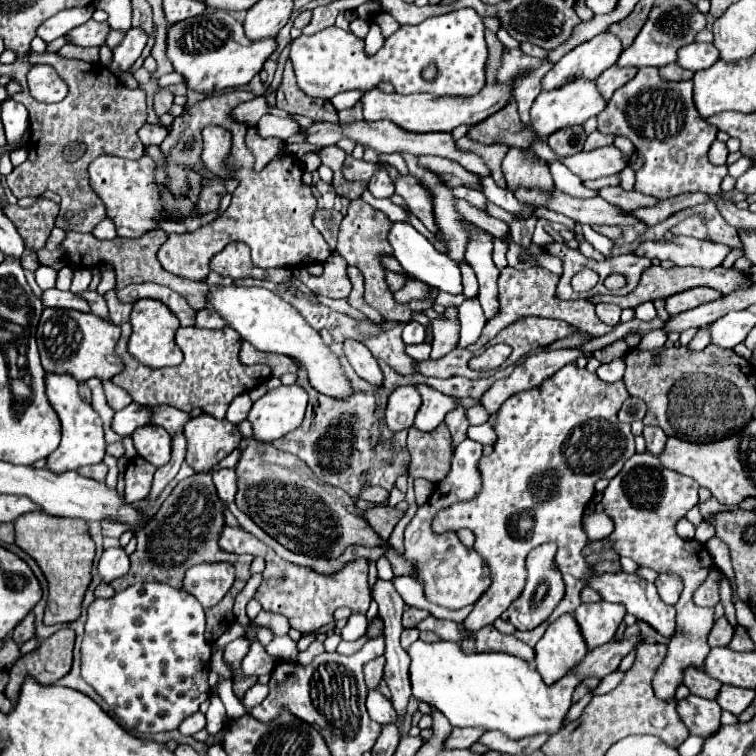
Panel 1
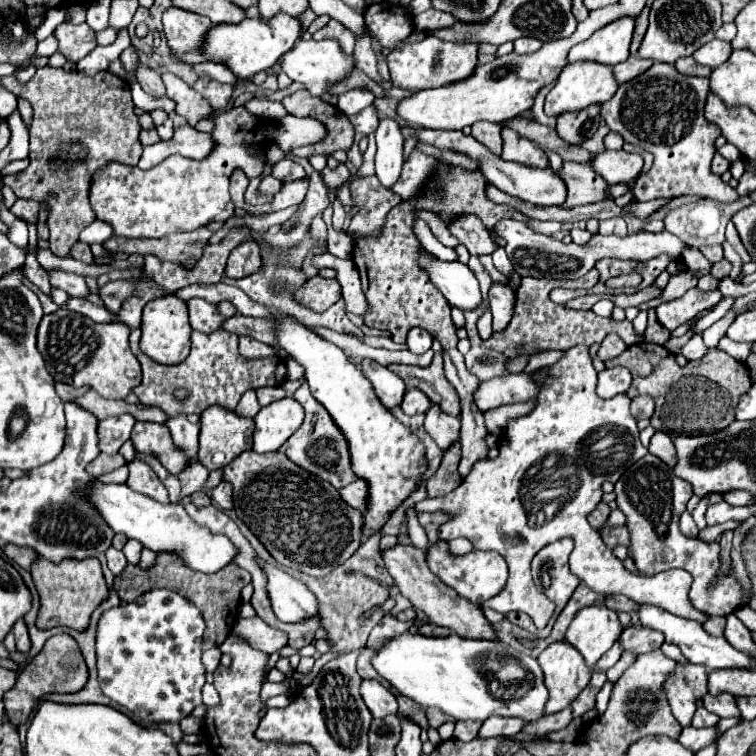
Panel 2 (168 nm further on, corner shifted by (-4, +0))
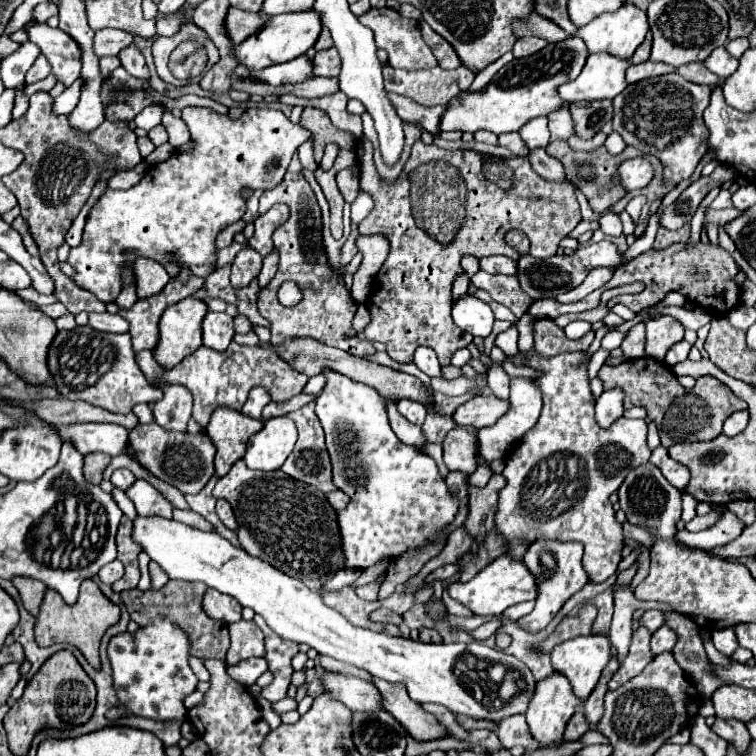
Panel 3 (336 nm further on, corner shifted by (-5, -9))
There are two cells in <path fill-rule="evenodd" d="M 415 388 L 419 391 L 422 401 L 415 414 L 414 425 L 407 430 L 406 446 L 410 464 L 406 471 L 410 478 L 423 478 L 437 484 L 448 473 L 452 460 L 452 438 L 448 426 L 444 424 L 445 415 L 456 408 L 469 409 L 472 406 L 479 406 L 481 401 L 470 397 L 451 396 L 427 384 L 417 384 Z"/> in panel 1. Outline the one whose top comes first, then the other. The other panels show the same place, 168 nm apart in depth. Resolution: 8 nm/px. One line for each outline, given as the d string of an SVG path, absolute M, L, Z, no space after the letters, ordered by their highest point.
M417 384L415 388L419 391L422 401L415 414L414 425L422 432L431 432L444 423L445 415L453 409L469 409L481 405L480 399L451 396L427 384Z
M442 423L431 432L422 432L413 425L407 431L410 464L406 471L409 477L437 484L448 473L452 460L452 438L448 426Z

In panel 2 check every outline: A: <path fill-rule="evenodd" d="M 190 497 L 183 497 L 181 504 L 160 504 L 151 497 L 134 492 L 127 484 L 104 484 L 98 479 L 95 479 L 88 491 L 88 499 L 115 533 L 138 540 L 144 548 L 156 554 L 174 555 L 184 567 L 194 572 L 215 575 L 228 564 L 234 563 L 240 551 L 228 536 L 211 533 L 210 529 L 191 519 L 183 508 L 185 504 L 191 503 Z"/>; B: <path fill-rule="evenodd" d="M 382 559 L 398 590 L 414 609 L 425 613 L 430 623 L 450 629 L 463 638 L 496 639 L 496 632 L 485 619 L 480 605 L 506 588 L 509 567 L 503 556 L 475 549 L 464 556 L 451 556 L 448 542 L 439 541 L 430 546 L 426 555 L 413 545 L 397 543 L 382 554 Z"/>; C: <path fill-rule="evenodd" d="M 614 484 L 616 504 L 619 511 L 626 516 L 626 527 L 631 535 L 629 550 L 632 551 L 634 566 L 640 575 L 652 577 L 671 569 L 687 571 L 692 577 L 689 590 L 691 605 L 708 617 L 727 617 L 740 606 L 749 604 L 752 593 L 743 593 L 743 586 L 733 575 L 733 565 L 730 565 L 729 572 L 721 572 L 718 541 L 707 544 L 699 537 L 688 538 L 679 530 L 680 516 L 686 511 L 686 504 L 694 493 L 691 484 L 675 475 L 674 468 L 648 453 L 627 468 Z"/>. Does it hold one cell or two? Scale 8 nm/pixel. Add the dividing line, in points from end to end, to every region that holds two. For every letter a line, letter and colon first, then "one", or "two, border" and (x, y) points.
A: one
B: two, border (426, 555), (425, 560), (428, 567), (441, 580), (466, 599), (479, 605)
C: one

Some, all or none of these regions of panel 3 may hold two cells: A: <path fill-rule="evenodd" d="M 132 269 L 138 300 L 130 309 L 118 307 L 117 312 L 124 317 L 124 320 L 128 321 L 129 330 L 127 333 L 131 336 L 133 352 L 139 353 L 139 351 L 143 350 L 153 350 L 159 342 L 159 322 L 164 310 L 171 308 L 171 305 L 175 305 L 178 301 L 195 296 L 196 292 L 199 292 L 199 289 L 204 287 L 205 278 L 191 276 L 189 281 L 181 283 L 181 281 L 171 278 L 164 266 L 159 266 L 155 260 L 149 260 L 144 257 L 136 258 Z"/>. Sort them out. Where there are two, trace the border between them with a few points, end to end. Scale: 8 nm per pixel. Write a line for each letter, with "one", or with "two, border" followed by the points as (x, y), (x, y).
A: two, border (170, 277), (161, 289), (154, 294), (138, 298)

